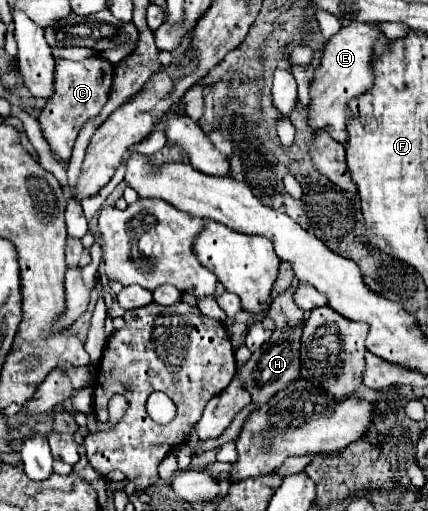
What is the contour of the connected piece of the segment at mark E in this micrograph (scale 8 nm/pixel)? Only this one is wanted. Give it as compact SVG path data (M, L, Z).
M352 22L348 26L342 26L338 34L334 34L322 54L320 68L314 74L314 82L310 88L310 118L308 124L312 130L326 130L334 140L346 142L348 132L346 124L352 120L352 112L348 108L348 102L352 98L358 98L366 94L374 86L374 72L372 72L372 60L374 60L374 46L376 42L388 46L388 38L380 30L378 22Z

